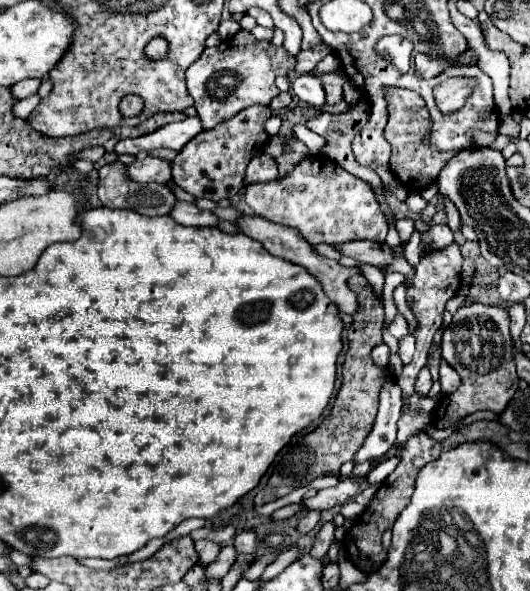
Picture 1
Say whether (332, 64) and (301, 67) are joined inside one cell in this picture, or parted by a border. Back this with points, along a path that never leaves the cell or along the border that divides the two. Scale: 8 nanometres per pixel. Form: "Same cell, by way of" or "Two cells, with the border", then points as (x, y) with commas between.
Two cells, with the border (311, 73), (312, 70), (314, 70), (314, 68), (320, 63), (320, 61), (325, 56), (332, 53)

